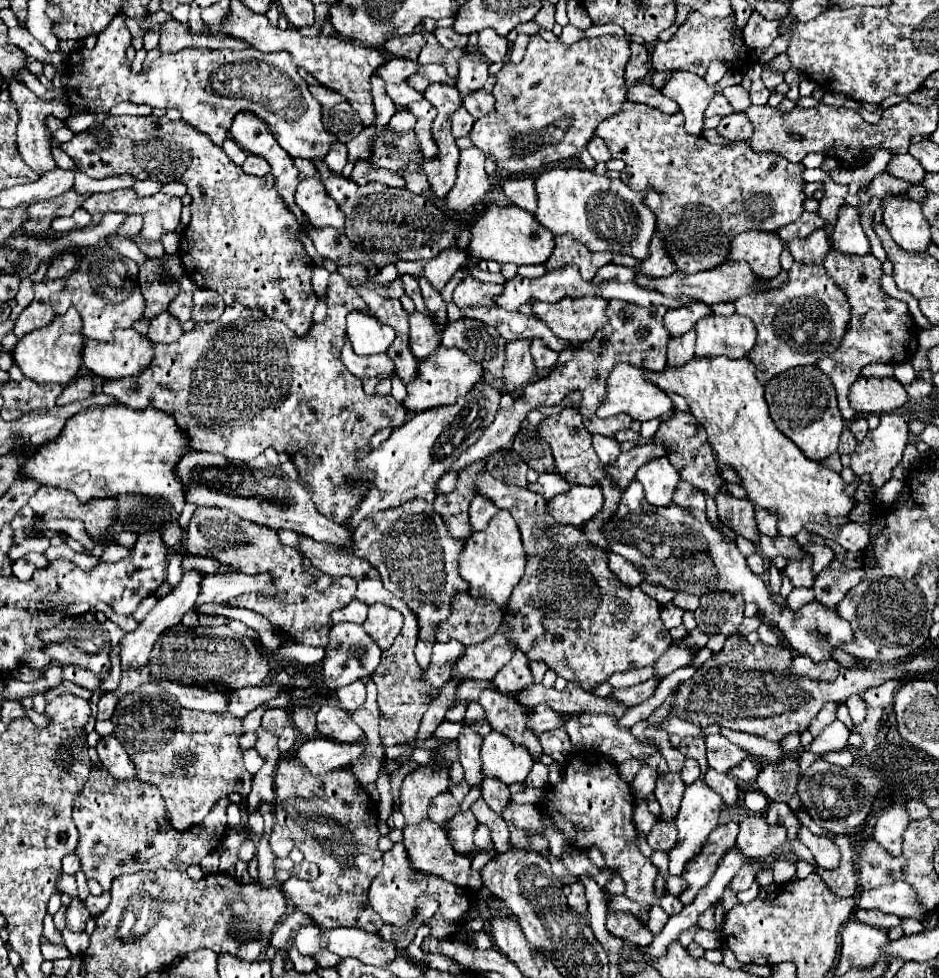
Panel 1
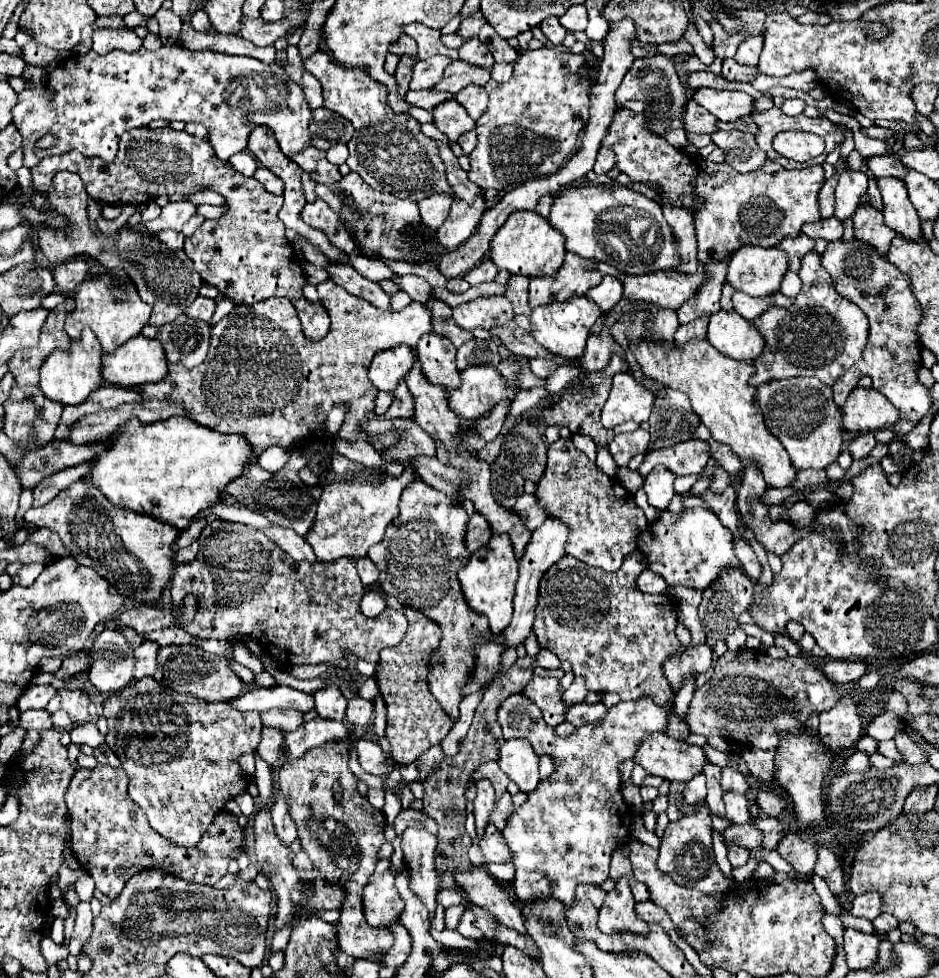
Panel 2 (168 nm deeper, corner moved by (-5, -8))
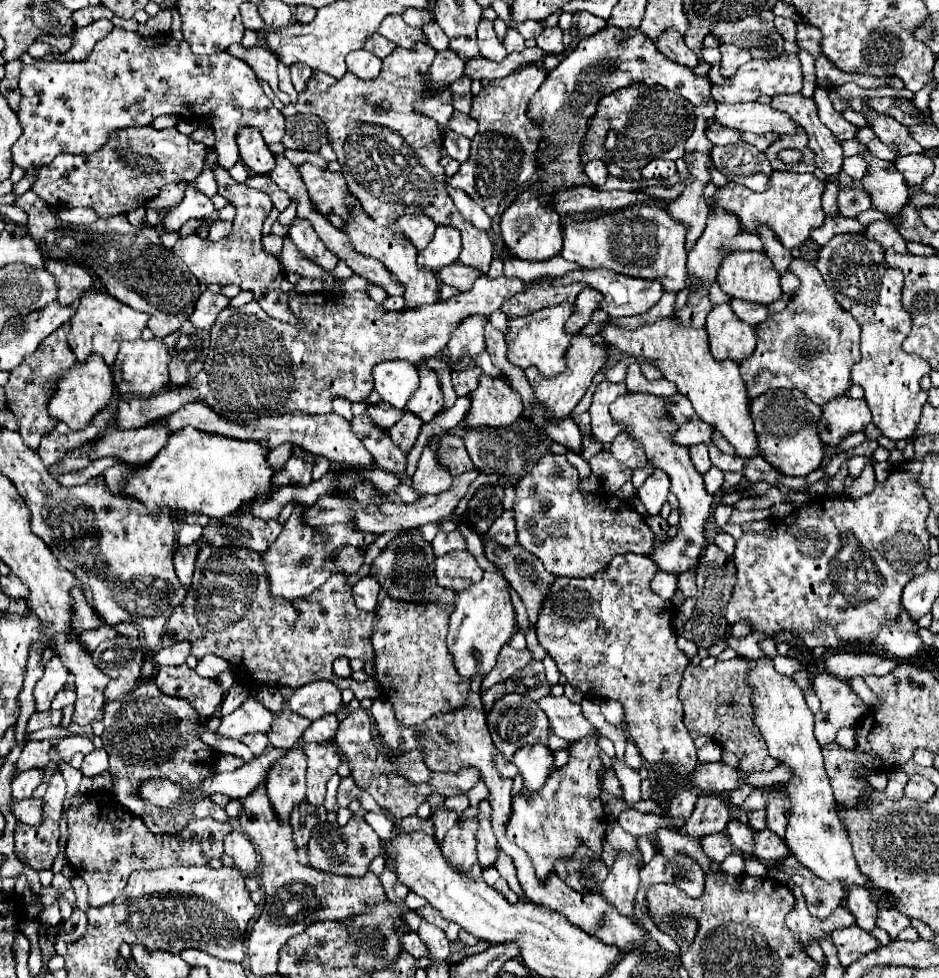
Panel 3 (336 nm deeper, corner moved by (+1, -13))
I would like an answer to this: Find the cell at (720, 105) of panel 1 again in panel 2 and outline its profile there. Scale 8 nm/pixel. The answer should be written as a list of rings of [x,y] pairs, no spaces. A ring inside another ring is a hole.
[[[742,117],[738,121],[718,121],[718,129],[726,129],[726,131],[732,131],[732,129],[740,129],[740,131],[748,131],[748,133],[756,133],[758,131],[758,125],[752,123],[752,117]]]

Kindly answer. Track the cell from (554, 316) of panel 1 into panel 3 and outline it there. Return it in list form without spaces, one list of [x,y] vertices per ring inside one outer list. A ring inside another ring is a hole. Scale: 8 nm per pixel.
[[[558,304],[558,306],[550,306],[538,312],[532,312],[528,316],[516,318],[508,322],[508,332],[504,334],[506,344],[508,344],[508,360],[510,364],[526,370],[528,366],[534,366],[542,376],[556,376],[560,372],[564,372],[564,356],[570,344],[570,338],[564,332],[564,324],[568,320],[568,316],[572,314],[572,304]]]

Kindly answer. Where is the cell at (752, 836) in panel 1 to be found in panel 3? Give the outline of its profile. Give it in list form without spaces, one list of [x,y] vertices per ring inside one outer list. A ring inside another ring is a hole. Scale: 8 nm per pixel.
[[[722,832],[720,834],[710,834],[710,836],[702,836],[700,846],[702,846],[704,854],[708,858],[712,858],[714,862],[722,862],[734,850],[730,840],[728,840],[728,836],[722,834]]]

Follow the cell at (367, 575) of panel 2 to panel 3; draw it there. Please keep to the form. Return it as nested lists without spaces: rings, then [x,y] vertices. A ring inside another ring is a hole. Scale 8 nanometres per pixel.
[[[366,576],[360,582],[356,582],[356,586],[352,588],[352,598],[360,610],[374,612],[378,604],[378,592],[380,592],[380,584],[376,582],[376,578]]]

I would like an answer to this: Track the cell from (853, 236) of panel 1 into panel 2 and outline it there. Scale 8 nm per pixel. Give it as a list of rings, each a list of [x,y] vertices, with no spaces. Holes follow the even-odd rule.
[[[858,207],[852,221],[854,221],[854,239],[872,245],[876,253],[884,257],[888,253],[890,239],[896,237],[896,231],[890,231],[890,227],[884,225],[882,213],[874,211],[872,207],[870,209]]]

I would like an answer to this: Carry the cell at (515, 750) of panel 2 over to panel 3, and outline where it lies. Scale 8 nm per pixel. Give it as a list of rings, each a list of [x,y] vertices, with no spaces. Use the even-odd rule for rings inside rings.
[[[544,744],[522,746],[514,754],[512,762],[518,766],[518,772],[524,776],[524,788],[528,790],[540,790],[546,778],[554,770],[554,754]]]

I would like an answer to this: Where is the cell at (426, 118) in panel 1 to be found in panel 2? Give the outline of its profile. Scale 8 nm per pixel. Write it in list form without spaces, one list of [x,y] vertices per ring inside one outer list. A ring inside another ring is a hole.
[[[436,141],[436,147],[438,147],[438,153],[446,165],[446,177],[448,177],[450,187],[454,189],[454,195],[462,197],[466,203],[472,203],[474,197],[480,193],[480,189],[474,187],[474,183],[468,179],[468,173],[462,171],[456,155],[450,151],[450,145]]]

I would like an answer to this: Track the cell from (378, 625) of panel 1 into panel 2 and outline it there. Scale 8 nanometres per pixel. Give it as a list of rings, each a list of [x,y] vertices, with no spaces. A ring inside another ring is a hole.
[[[216,519],[202,529],[198,539],[200,549],[194,561],[182,563],[176,567],[172,575],[172,603],[178,605],[186,597],[186,593],[194,593],[198,603],[202,603],[202,611],[186,623],[184,631],[198,639],[232,639],[238,641],[242,637],[256,639],[272,657],[276,657],[284,667],[292,665],[318,665],[332,663],[340,665],[346,659],[344,655],[356,655],[358,659],[378,663],[378,655],[386,647],[396,647],[408,627],[408,619],[402,611],[386,609],[378,617],[370,619],[360,611],[362,601],[362,581],[356,573],[354,559],[338,559],[330,563],[296,563],[286,555],[272,539],[268,539],[262,531]]]

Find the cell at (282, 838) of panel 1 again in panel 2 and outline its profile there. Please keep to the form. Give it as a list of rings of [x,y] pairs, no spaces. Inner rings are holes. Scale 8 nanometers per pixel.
[[[280,791],[274,793],[274,803],[272,803],[270,813],[272,813],[274,827],[276,827],[276,835],[280,837],[280,841],[286,847],[290,847],[296,841],[296,827],[294,827],[294,821],[290,819],[290,815],[286,811],[286,803],[284,803]]]

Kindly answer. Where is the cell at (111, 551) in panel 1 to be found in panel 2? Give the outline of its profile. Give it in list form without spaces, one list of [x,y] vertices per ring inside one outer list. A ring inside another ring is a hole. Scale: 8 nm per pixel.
[[[46,527],[36,529],[36,531],[30,535],[28,541],[46,547],[54,559],[70,557],[70,555],[72,555],[72,551],[68,551],[68,549],[64,547],[64,543],[62,543],[62,539],[58,537],[58,533],[56,533],[56,531],[50,531],[50,529],[46,529]]]

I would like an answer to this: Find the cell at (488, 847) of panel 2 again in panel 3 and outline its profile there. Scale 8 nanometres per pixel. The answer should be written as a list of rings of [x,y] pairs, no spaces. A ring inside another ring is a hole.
[[[500,852],[494,866],[496,866],[496,870],[500,872],[500,876],[508,882],[510,890],[514,890],[518,896],[522,896],[522,886],[520,886],[518,878],[516,878],[516,868],[514,868],[514,864],[512,864],[512,858],[508,858],[504,852]]]

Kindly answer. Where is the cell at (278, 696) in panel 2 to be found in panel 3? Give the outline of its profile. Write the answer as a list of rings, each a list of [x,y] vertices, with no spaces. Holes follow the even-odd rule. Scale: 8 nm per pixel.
[[[324,680],[304,684],[292,694],[290,708],[292,712],[310,720],[322,718],[326,714],[338,714],[342,708],[340,690],[332,688],[332,684]]]

